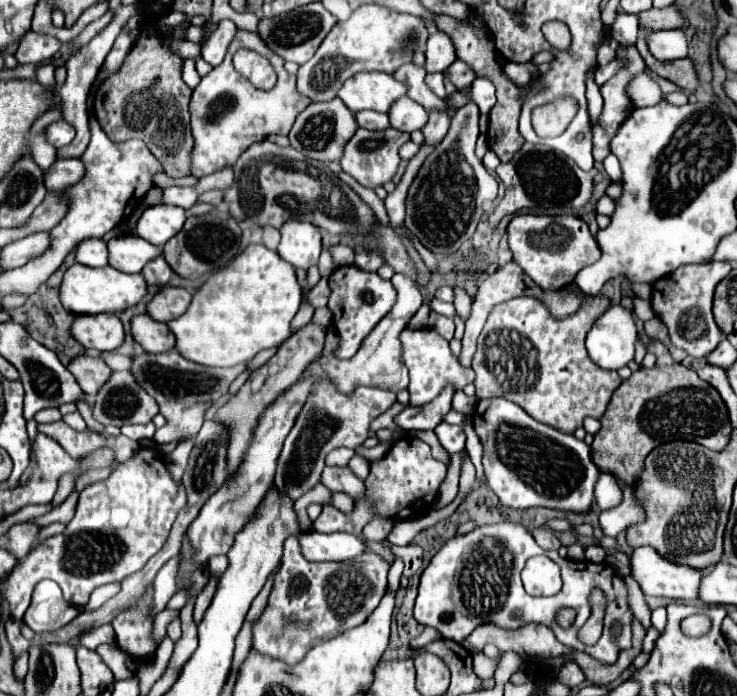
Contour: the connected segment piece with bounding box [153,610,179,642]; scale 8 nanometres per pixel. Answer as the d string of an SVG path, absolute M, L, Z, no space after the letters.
M163 610L155 616L155 630L153 630L153 636L157 642L163 640L163 636L167 634L167 626L171 624L171 620L175 620L179 616L179 610Z

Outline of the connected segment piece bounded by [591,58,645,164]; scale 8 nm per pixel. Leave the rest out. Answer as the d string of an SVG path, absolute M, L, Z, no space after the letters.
M631 58L631 68L625 68L623 72L619 72L619 76L611 78L611 82L601 86L601 96L605 100L603 104L603 112L597 120L597 124L591 126L591 134L593 134L593 158L597 164L603 162L603 158L611 152L609 150L609 142L615 136L615 132L619 130L619 124L631 114L633 106L631 100L627 98L627 80L631 80L631 72L643 72L645 70L645 62L643 58L635 60Z

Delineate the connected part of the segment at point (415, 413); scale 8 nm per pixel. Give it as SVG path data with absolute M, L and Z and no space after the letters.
M449 384L431 402L427 402L423 406L417 406L417 408L415 406L407 406L403 412L399 412L393 418L397 428L403 428L403 430L433 430L443 420L443 416L451 410L453 392L455 390Z

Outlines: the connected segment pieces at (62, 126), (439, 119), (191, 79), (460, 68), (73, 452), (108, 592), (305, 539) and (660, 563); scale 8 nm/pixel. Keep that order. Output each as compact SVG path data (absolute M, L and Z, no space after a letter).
M63 118L57 120L55 124L51 124L51 126L47 128L47 140L49 140L55 148L67 146L73 138L75 138L75 128L73 128L71 124L67 124Z
M429 114L429 120L427 124L421 128L425 140L423 144L429 144L429 146L435 146L443 140L443 136L447 134L447 128L449 128L449 116L443 116L443 114Z
M185 60L185 64L182 66L182 78L189 88L195 88L199 84L201 76L195 70L195 60Z
M455 60L449 68L447 68L447 74L451 78L451 82L455 84L457 90L463 90L463 88L469 88L473 84L473 80L477 78L473 68L469 68L465 62L461 60Z
M63 420L61 422L51 422L51 424L39 424L39 432L45 436L53 438L55 442L61 444L61 448L71 456L71 458L81 458L87 452L93 452L95 448L101 448L107 444L107 440L95 432L75 432L69 428Z
M107 584L107 586L99 586L93 594L91 594L91 598L89 598L89 602L87 602L87 606L83 608L83 610L97 610L99 606L103 606L109 598L113 598L117 592L121 590L121 584Z
M301 532L299 534L299 546L303 556L311 562L341 562L357 558L365 552L363 538L355 534L335 532L335 534L321 534L321 532Z
M641 546L631 552L631 576L647 596L671 600L695 600L699 580L709 570L695 570L663 560L653 548Z

